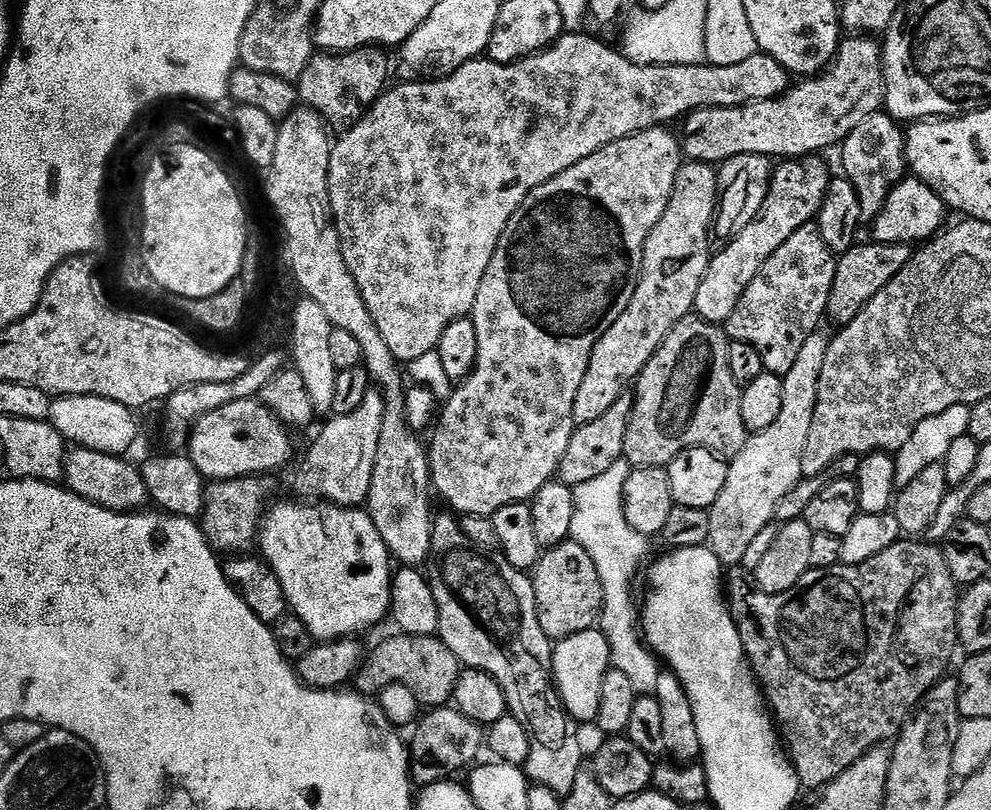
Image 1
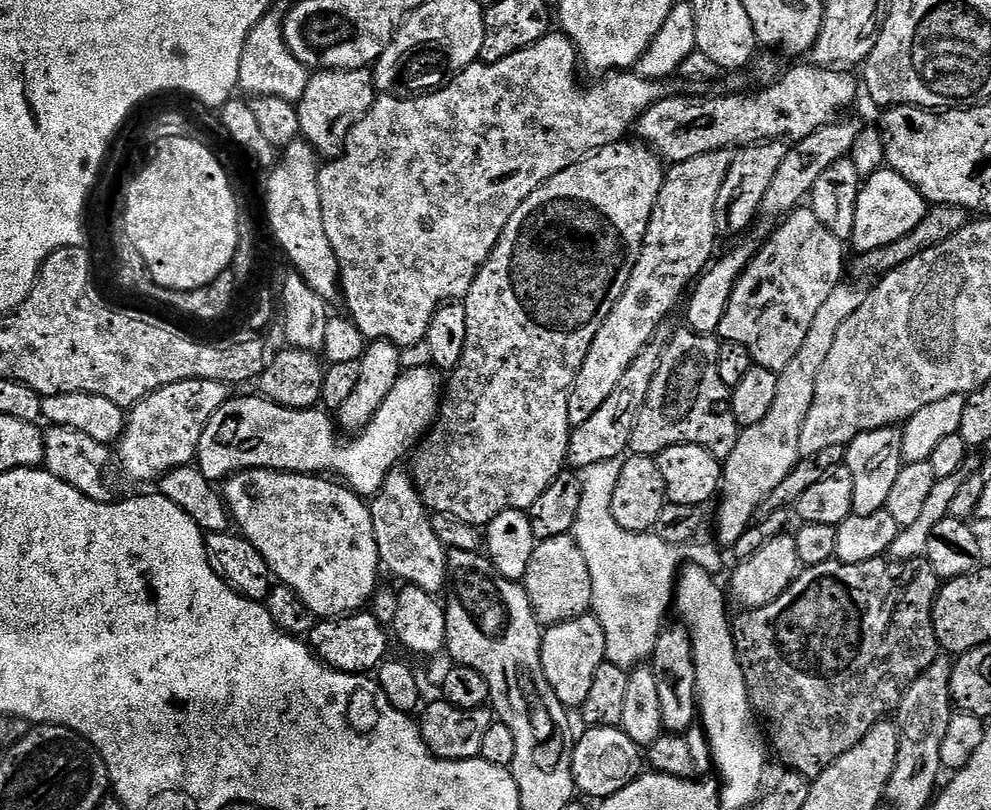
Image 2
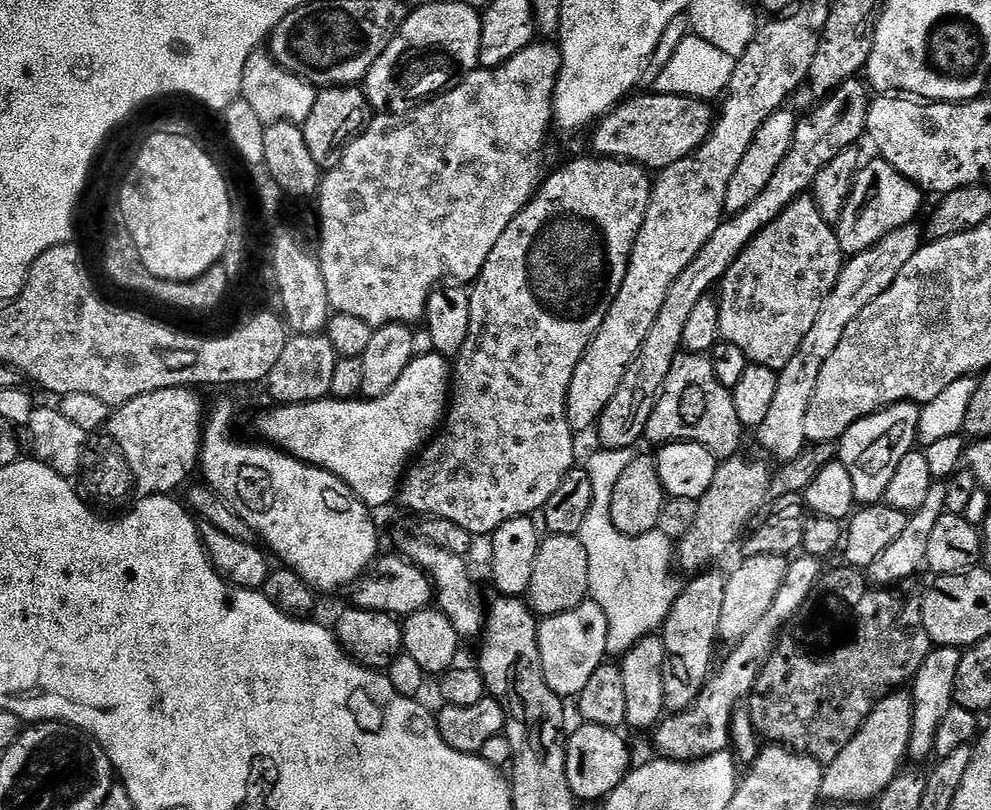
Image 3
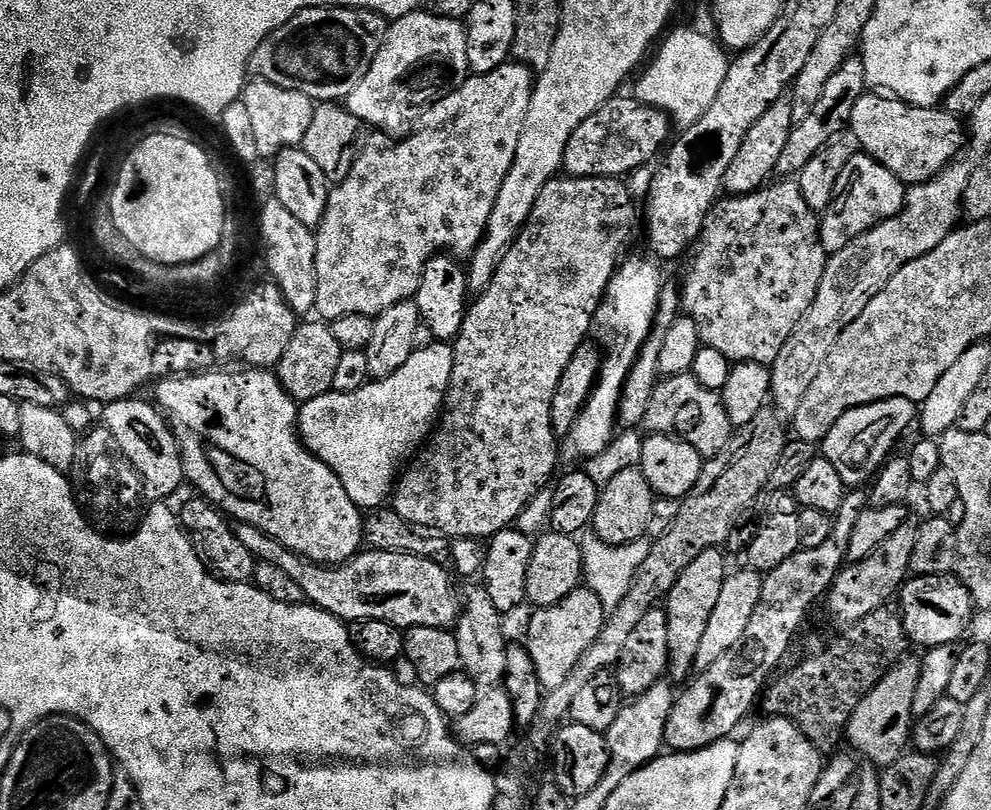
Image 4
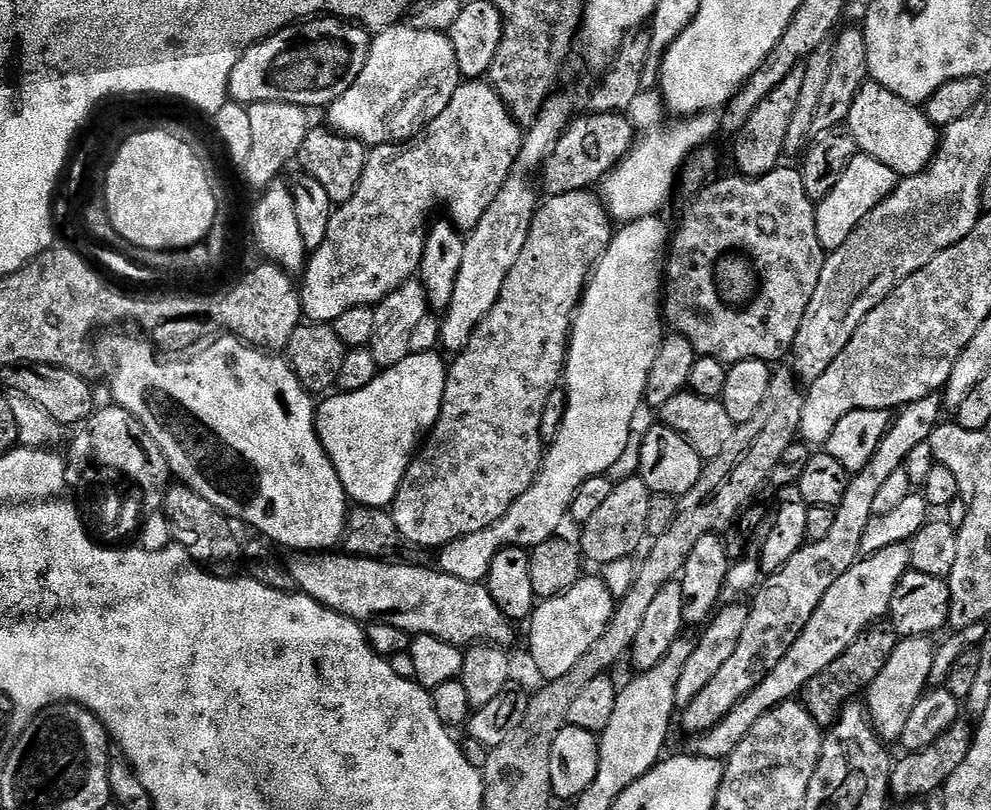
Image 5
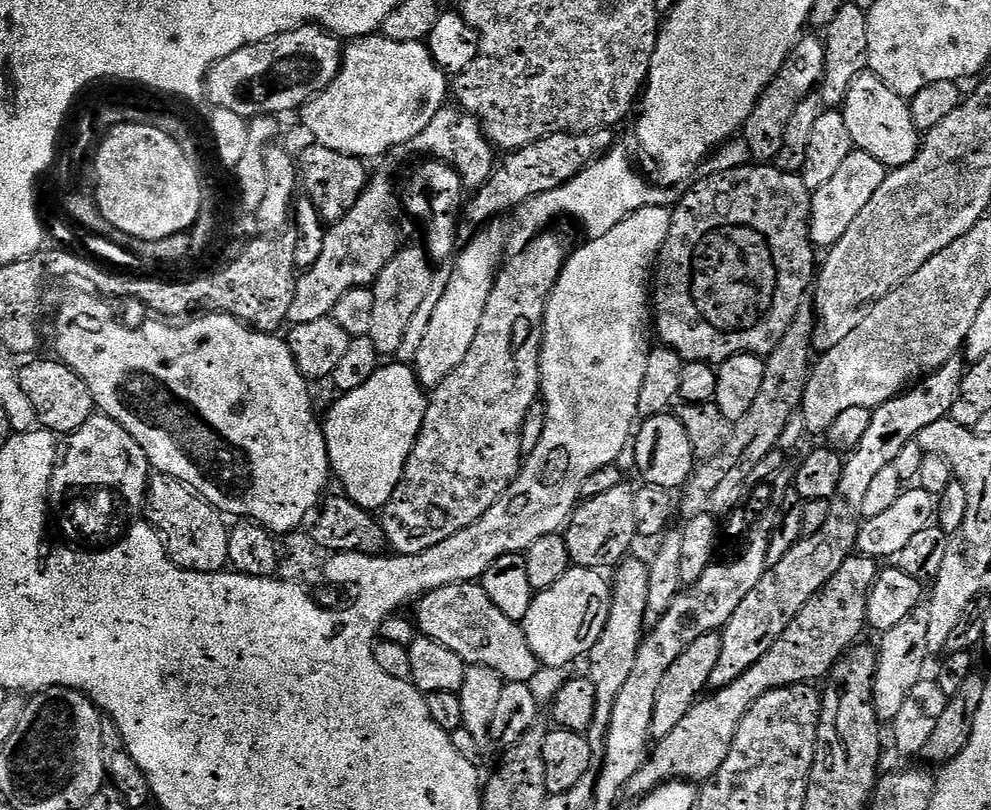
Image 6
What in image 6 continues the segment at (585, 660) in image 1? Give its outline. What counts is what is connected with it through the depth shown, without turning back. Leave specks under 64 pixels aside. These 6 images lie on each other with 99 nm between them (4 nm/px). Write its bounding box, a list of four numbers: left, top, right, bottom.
[522,567,612,669]

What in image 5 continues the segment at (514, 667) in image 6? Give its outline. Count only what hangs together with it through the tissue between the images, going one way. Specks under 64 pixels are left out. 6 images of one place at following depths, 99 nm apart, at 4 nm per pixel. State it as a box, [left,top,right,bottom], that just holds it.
[282,551,513,650]

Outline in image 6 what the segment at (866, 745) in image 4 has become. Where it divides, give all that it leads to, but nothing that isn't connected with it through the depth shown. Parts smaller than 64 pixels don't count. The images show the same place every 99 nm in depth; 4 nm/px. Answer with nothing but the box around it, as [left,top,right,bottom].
[874,614,930,722]

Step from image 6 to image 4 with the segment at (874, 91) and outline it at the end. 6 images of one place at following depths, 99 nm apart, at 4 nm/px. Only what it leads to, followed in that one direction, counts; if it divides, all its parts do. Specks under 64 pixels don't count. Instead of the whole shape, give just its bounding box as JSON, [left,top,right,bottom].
[850,94,966,186]

